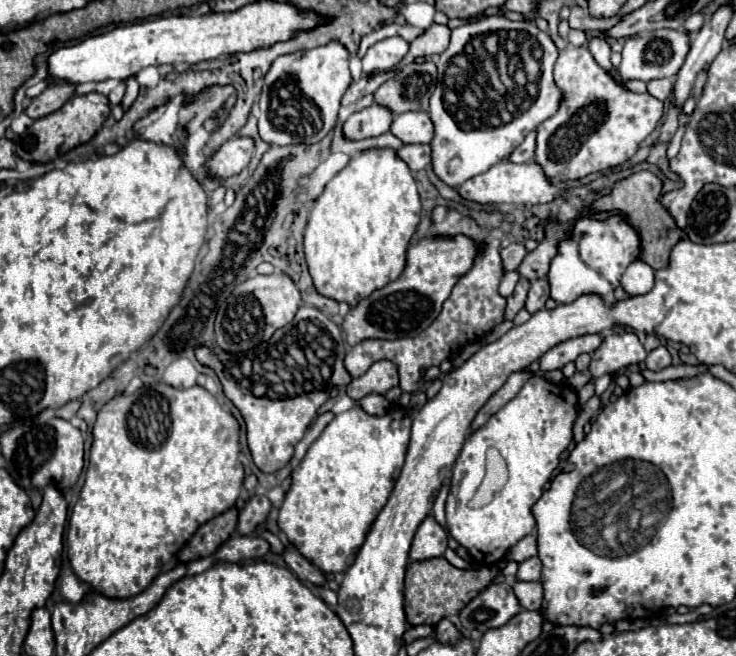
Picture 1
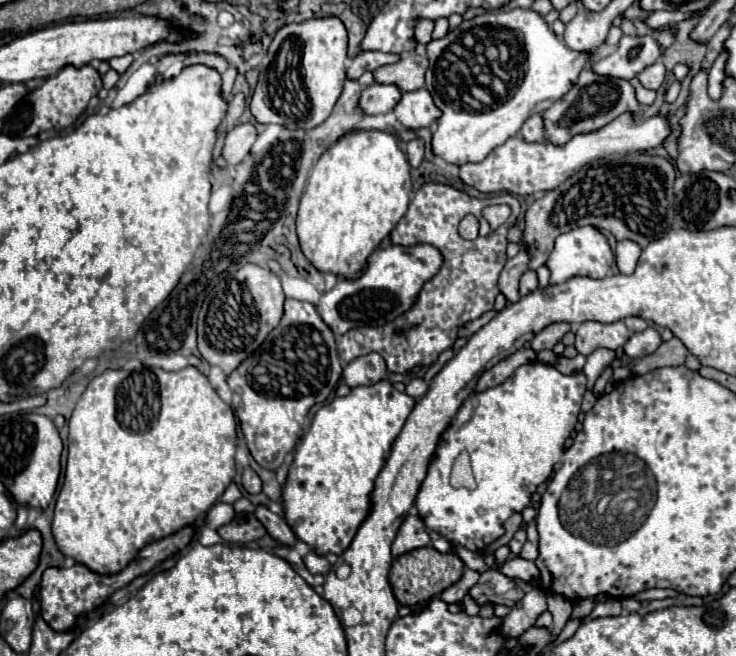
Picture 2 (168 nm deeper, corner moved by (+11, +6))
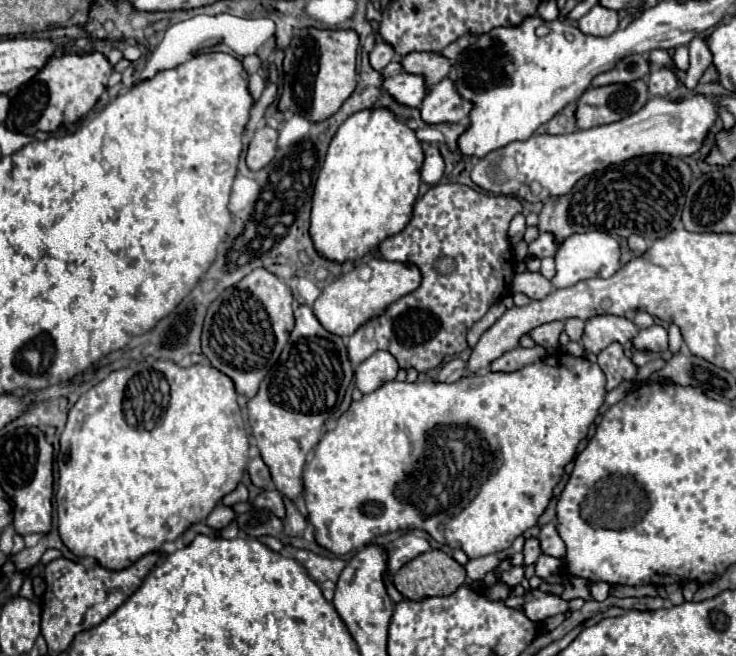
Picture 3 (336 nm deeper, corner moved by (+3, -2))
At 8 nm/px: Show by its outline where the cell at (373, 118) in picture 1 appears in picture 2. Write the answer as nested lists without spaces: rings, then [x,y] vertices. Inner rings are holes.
[[[372,83],[370,87],[362,89],[360,109],[364,109],[364,115],[384,115],[394,109],[400,97],[402,93],[396,85]]]

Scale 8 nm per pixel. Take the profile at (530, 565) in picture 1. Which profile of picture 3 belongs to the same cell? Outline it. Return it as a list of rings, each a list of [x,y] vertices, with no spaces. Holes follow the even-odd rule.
[[[550,521],[550,523],[546,523],[546,525],[542,527],[538,539],[540,539],[540,545],[542,545],[542,553],[552,555],[552,557],[558,557],[560,561],[564,561],[566,545],[564,545],[564,541],[560,539],[554,521]]]

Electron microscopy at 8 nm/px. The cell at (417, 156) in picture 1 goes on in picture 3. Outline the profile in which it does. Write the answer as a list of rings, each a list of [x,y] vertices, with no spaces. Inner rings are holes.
[[[426,145],[424,155],[426,155],[426,159],[422,165],[422,181],[428,185],[434,185],[444,175],[444,159],[440,155],[440,149],[434,145]]]

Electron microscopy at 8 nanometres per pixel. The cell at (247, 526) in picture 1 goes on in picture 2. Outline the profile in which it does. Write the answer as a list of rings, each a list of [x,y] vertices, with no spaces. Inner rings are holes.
[[[250,467],[244,469],[244,475],[242,475],[242,487],[244,487],[250,495],[258,495],[258,493],[262,491],[262,481],[260,481],[260,477],[258,477]]]

